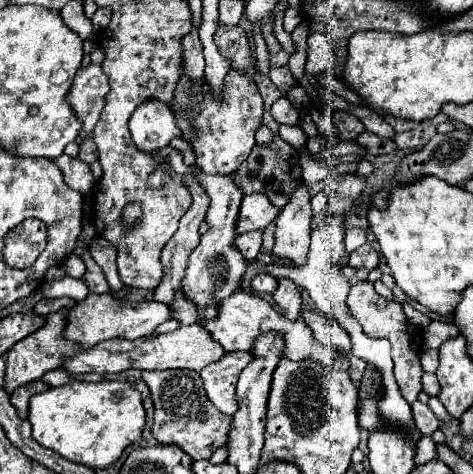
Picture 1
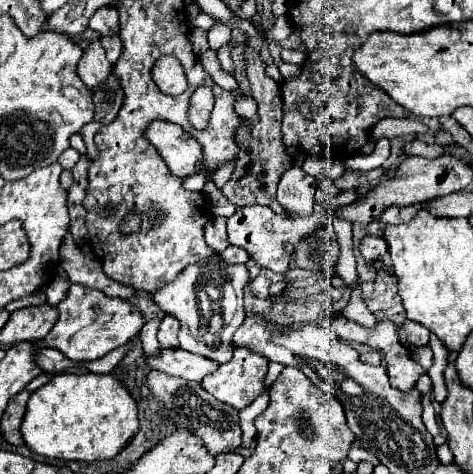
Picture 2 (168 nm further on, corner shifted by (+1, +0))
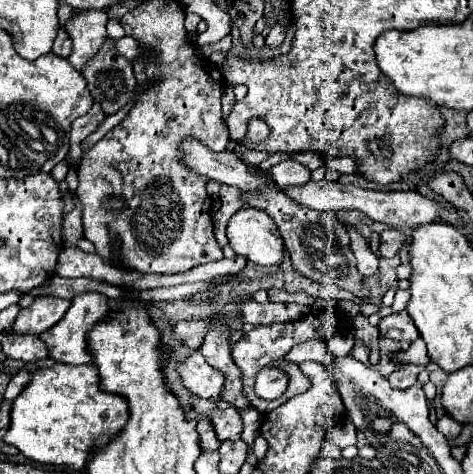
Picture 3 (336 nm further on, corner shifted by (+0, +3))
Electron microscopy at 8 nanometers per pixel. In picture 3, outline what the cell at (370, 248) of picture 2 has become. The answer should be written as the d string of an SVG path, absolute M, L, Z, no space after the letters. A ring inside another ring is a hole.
M385 230L381 234L381 246L379 246L379 250L381 250L381 254L385 258L393 258L393 256L397 256L397 252L403 248L405 242L407 240L405 240L403 232L399 232L399 230Z

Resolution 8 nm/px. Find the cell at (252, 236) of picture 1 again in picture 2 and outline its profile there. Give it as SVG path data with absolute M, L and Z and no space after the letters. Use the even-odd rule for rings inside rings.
M230 245L228 249L224 249L220 255L228 263L246 263L250 259L250 253L246 249L240 249L240 247L234 247L234 245Z

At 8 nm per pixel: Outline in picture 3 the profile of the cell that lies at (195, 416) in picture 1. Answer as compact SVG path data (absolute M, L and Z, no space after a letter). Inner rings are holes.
M193 396L193 408L197 410L197 414L205 414L211 418L217 438L223 440L239 440L241 432L243 432L243 422L237 414L237 410L225 402L225 400L203 400L199 396Z

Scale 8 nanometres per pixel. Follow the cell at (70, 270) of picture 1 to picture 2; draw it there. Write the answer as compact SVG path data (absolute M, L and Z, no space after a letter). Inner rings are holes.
M78 283L70 285L66 301L58 305L58 321L54 329L40 341L42 347L54 347L74 361L94 361L112 349L128 343L144 327L144 317L136 305L120 297L108 297L98 289Z

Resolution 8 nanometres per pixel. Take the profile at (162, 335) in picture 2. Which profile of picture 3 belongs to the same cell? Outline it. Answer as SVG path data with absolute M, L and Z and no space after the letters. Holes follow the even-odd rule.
M199 320L179 322L175 324L175 334L185 342L187 348L197 350L201 346L201 338L205 338L205 322L199 322Z

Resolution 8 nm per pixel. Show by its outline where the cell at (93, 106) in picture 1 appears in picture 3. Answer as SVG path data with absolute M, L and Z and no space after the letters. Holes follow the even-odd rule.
M77 10L73 18L63 26L73 40L73 52L69 56L69 64L77 70L85 66L93 54L101 48L107 38L107 12L103 10Z

